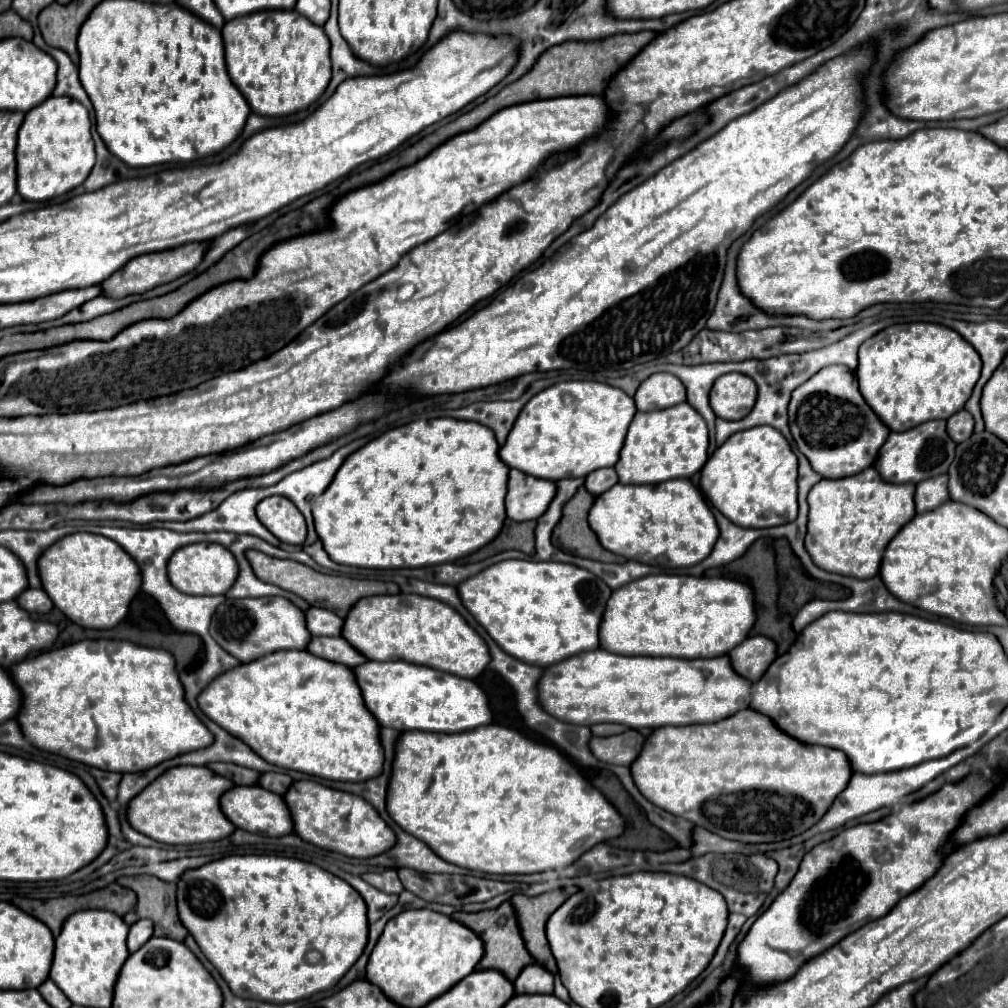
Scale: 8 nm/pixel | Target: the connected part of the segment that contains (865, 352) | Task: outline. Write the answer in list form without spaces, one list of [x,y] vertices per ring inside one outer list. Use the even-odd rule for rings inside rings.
[[[898,323],[878,331],[874,337],[864,341],[858,351],[858,383],[862,395],[874,407],[874,413],[890,427],[890,431],[906,431],[916,427],[918,423],[926,423],[932,419],[948,419],[956,411],[964,409],[964,403],[970,399],[974,383],[978,381],[982,369],[982,361],[978,359],[978,351],[962,339],[954,329],[938,325],[938,323]]]

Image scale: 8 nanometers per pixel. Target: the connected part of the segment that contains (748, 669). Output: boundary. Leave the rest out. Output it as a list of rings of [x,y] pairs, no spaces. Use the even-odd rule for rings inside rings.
[[[754,635],[744,639],[728,655],[734,663],[734,669],[742,677],[756,683],[776,659],[776,643],[764,635]]]

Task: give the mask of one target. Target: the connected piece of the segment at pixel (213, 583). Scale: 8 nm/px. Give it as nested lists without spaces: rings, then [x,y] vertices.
[[[196,543],[186,545],[174,553],[168,563],[168,577],[176,589],[188,595],[226,595],[238,579],[236,557],[222,545]]]

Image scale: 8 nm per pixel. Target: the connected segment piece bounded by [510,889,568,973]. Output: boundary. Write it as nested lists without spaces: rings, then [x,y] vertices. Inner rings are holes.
[[[556,889],[550,893],[542,893],[538,897],[526,897],[526,895],[514,895],[510,899],[516,917],[518,927],[522,933],[522,939],[526,943],[528,953],[536,959],[538,965],[548,969],[550,973],[556,973],[556,961],[552,957],[550,945],[546,941],[546,921],[548,917],[568,899],[566,889]]]

